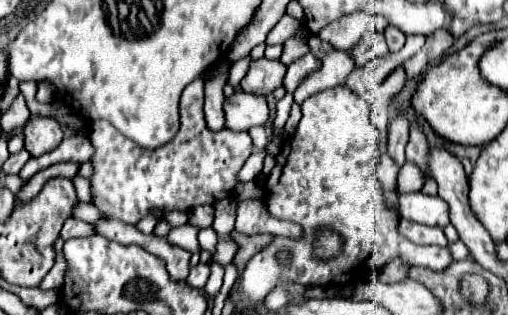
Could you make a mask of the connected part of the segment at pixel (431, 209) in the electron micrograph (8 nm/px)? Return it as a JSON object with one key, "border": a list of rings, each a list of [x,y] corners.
{"border":[[[407,193],[399,197],[401,215],[409,221],[445,227],[449,225],[449,205],[441,197],[429,197],[423,193]]]}

